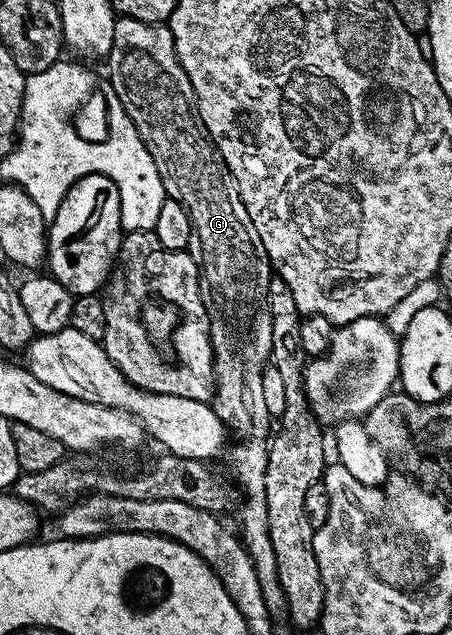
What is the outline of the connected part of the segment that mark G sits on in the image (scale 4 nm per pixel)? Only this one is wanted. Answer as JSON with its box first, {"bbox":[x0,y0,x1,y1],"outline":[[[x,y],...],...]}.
{"bbox":[108,17,286,612],"outline":[[[119,17],[114,24],[114,43],[108,55],[109,62],[110,89],[116,92],[124,112],[128,112],[140,132],[140,140],[144,140],[144,148],[148,148],[148,156],[152,156],[156,172],[160,172],[160,180],[166,189],[167,198],[181,204],[184,212],[188,212],[188,220],[192,224],[188,253],[194,257],[194,263],[198,266],[200,296],[208,312],[210,343],[214,353],[212,405],[222,425],[233,437],[235,434],[239,438],[239,442],[234,447],[231,445],[229,450],[231,449],[230,470],[234,473],[232,478],[242,497],[236,510],[236,515],[238,514],[239,520],[242,521],[240,537],[247,553],[250,554],[267,609],[271,612],[281,611],[285,607],[286,597],[278,583],[276,556],[272,552],[272,542],[268,536],[266,507],[266,465],[270,455],[268,435],[271,433],[272,416],[264,401],[262,368],[270,362],[272,348],[272,320],[266,303],[266,292],[272,277],[270,259],[267,258],[264,244],[248,216],[248,208],[244,208],[237,180],[226,167],[226,162],[211,142],[210,135],[202,127],[198,106],[194,103],[194,89],[176,56],[174,37],[169,25]]]}

